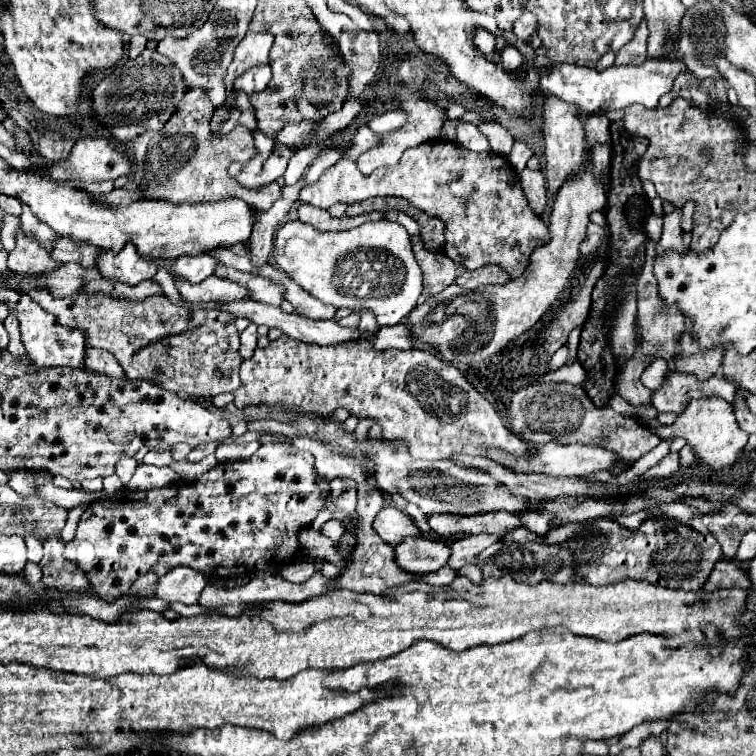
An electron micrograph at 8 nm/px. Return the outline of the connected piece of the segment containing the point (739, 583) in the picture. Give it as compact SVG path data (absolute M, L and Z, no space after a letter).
M720 559L710 575L710 579L702 585L702 591L712 593L716 589L732 589L732 587L740 587L740 589L748 589L748 579L746 573L730 559Z

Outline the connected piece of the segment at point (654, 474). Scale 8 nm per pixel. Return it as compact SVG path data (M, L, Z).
M668 453L656 467L648 469L648 471L644 473L644 477L646 477L646 479L662 479L662 477L672 475L678 467L680 467L680 455L678 455L678 453Z

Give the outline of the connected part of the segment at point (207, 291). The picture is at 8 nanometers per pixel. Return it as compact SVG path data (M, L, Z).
M210 275L210 279L204 279L198 285L192 285L186 279L174 279L176 289L180 291L180 295L184 299L190 299L190 303L198 303L198 301L234 301L234 299L244 299L248 297L246 287L228 281L228 279L220 279L216 275Z

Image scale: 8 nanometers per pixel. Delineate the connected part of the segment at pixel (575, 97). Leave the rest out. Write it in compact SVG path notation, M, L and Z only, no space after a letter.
M648 59L642 65L624 65L616 67L612 65L610 69L598 73L592 67L578 67L578 65L568 65L568 63L556 63L554 67L538 67L540 75L540 91L544 95L556 95L566 103L574 103L580 113L596 113L600 107L606 111L614 109L624 109L632 103L640 103L648 109L654 109L658 105L658 99L670 91L674 79L678 73L688 71L682 61L660 61L658 59Z

